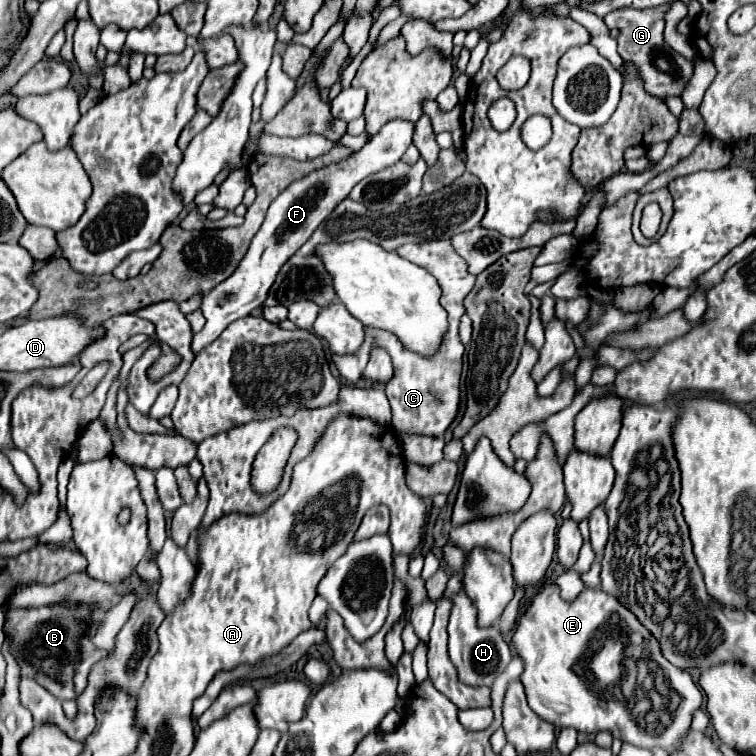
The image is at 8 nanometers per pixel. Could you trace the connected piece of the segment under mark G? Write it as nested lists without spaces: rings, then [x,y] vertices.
[[[669,4],[649,8],[649,10],[621,8],[603,18],[609,28],[619,30],[617,42],[619,42],[619,54],[623,56],[623,60],[633,62],[641,74],[645,90],[649,94],[661,96],[661,98],[679,96],[683,90],[683,84],[689,80],[689,76],[693,72],[693,64],[689,60],[685,60],[683,56],[679,56],[663,38],[663,28],[665,28],[663,16],[665,16],[667,8],[669,8]]]

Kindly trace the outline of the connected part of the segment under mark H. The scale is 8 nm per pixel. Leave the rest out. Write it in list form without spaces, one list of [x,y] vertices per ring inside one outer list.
[[[455,594],[453,598],[453,610],[449,618],[449,656],[455,664],[461,682],[469,686],[487,686],[491,688],[497,674],[503,674],[505,666],[511,662],[511,646],[507,644],[505,636],[499,632],[499,628],[479,628],[477,626],[477,610],[473,602],[465,594]]]

